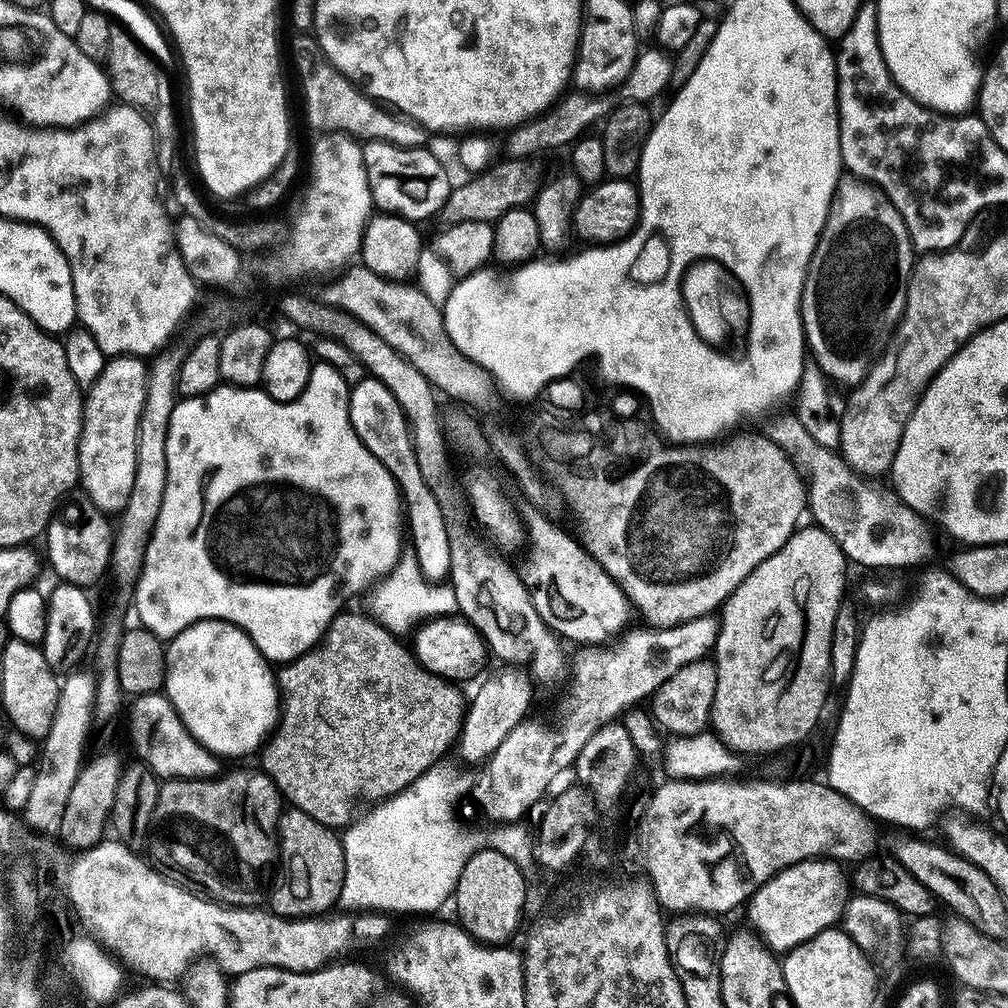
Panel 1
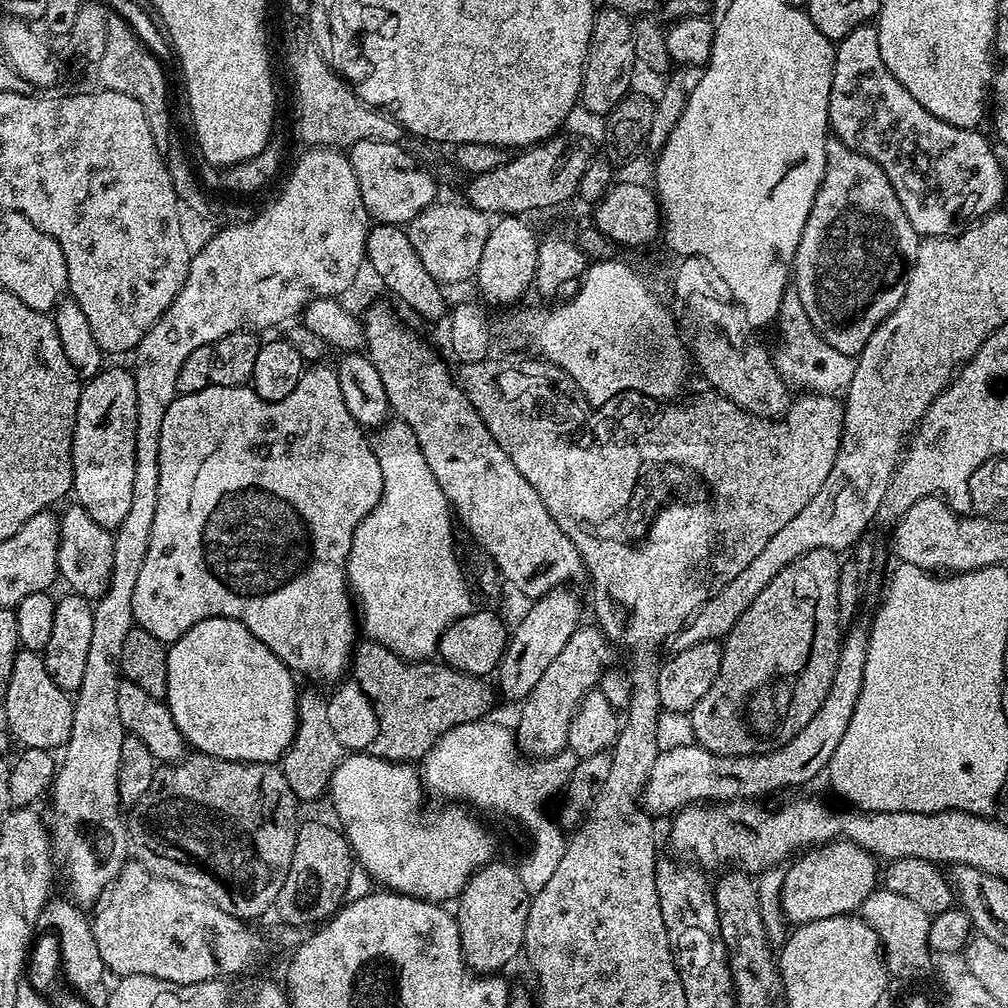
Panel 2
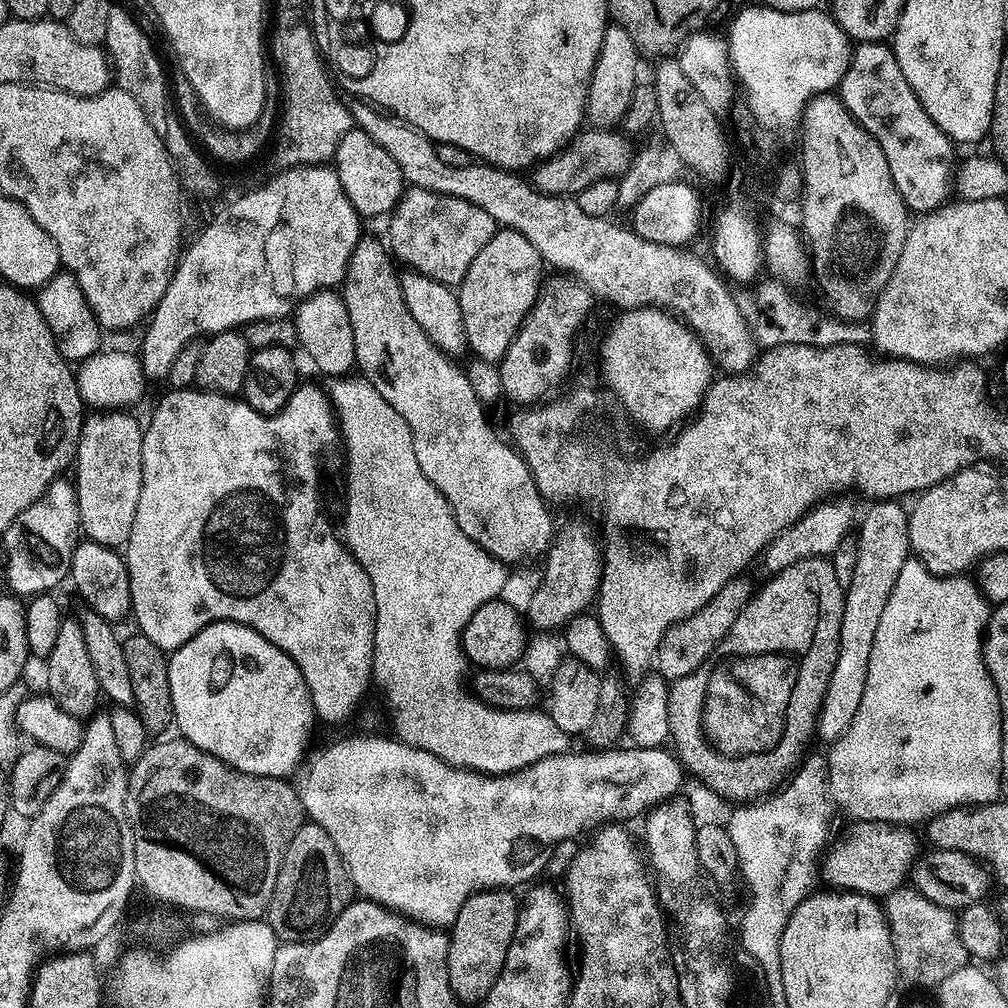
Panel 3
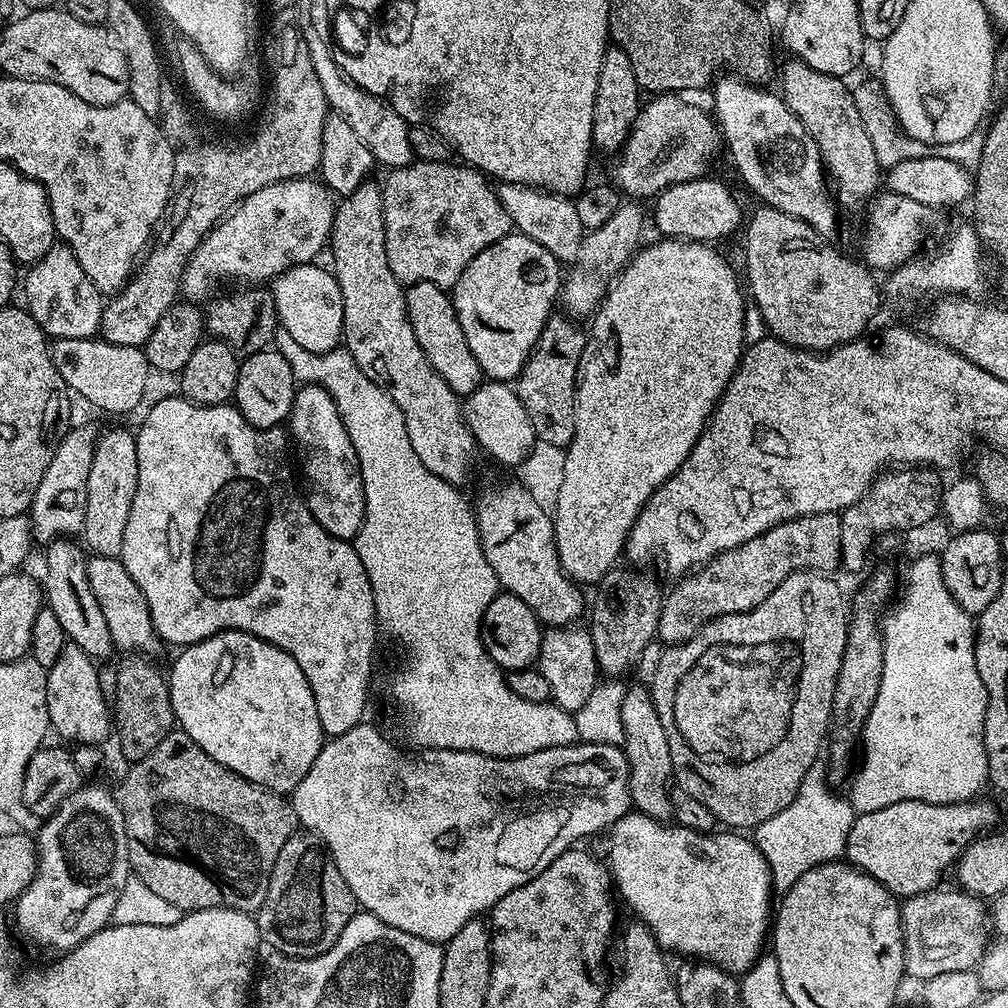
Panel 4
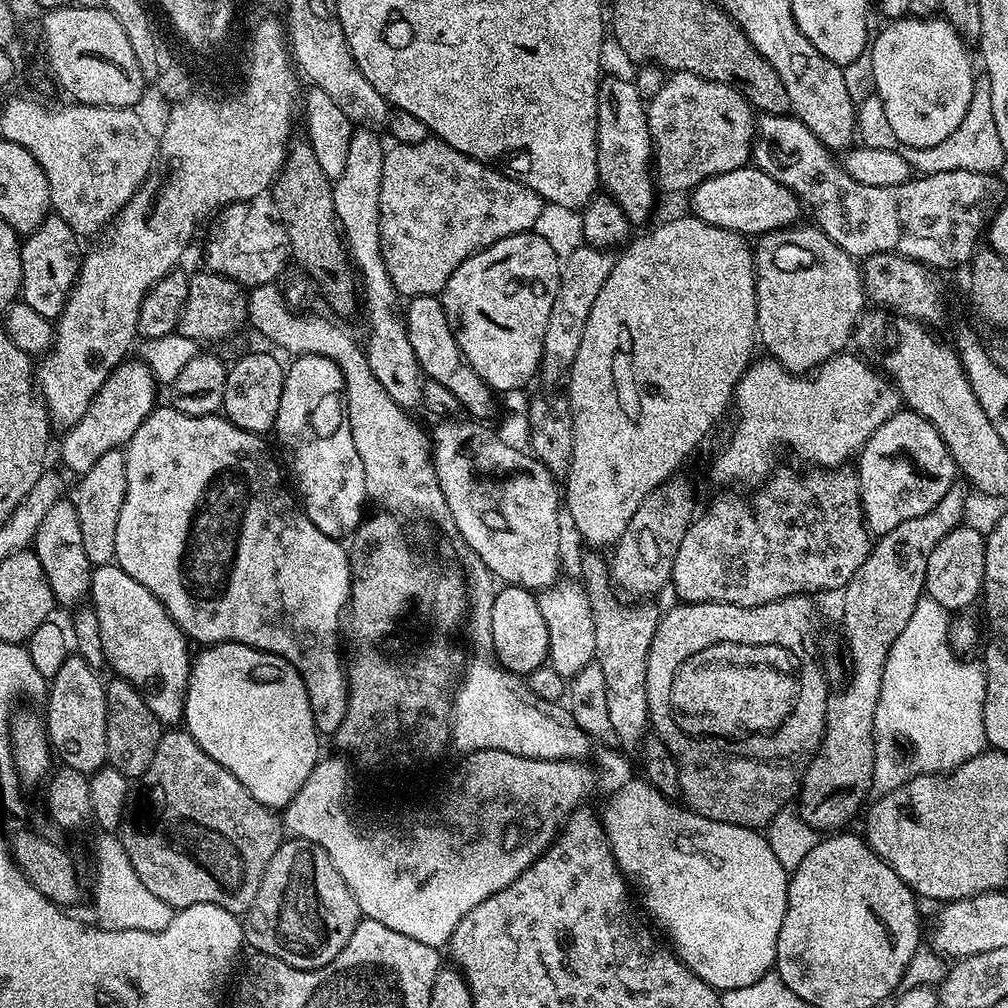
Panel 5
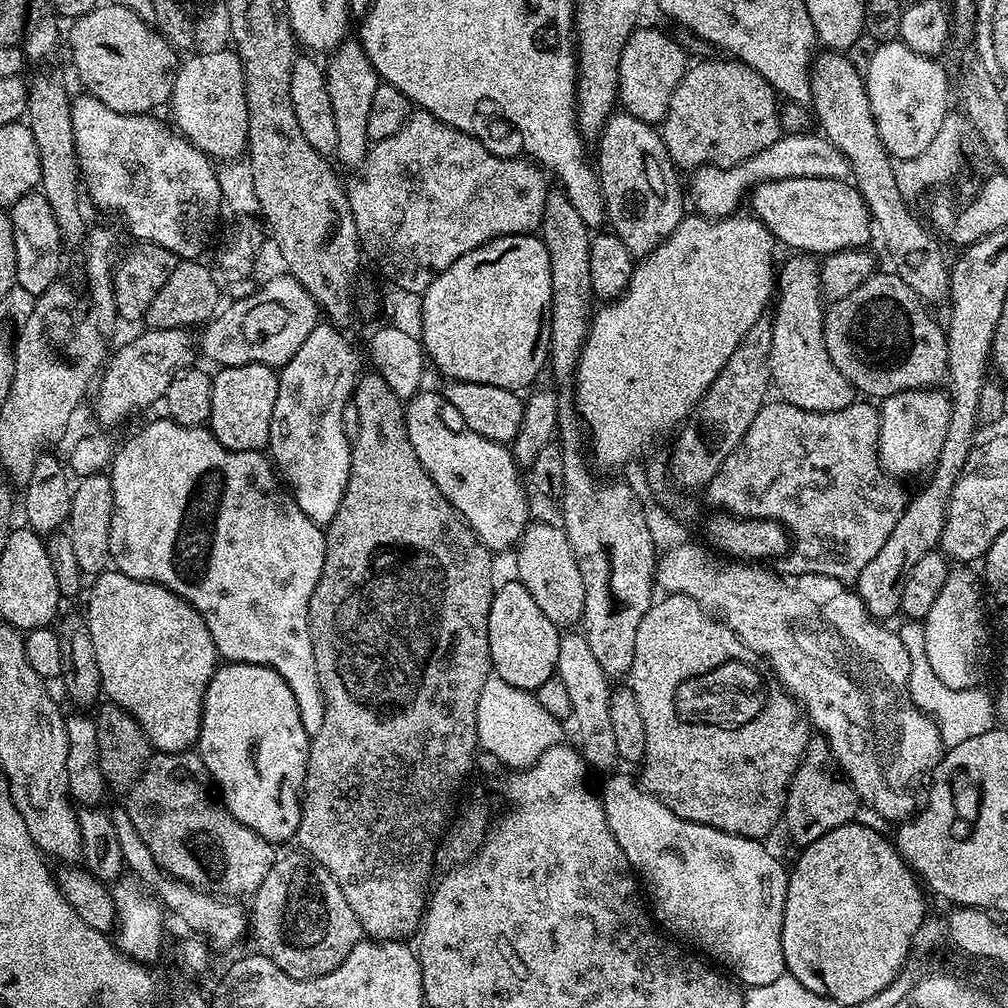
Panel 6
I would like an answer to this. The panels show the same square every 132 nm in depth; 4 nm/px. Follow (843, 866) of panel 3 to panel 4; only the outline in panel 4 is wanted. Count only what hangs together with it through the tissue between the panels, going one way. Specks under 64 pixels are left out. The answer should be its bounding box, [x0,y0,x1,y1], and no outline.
[846,798,996,898]

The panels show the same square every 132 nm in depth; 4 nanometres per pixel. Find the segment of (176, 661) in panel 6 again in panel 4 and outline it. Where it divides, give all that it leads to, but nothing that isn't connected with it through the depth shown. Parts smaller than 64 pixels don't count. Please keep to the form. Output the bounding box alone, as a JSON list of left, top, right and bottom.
[88,555,157,654]

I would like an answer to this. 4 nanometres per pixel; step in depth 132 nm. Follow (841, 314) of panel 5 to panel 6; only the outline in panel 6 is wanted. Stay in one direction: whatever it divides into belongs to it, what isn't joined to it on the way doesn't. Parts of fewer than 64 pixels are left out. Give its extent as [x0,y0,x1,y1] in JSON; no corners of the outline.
[770,254,854,412]

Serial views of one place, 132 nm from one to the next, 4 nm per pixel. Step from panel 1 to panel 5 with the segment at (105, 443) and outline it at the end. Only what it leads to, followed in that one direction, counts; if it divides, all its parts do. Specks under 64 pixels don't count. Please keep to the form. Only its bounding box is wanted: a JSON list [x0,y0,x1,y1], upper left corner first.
[74,448,126,566]

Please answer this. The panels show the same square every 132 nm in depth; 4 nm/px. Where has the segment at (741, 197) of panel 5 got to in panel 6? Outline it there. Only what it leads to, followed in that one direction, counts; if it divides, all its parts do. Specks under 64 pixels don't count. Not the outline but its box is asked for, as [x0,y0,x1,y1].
[750,178,874,258]

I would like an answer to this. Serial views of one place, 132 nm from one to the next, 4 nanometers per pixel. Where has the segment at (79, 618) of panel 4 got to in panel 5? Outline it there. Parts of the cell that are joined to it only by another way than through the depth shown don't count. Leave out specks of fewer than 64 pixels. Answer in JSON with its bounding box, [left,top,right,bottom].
[34,498,94,606]

